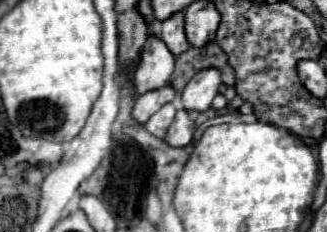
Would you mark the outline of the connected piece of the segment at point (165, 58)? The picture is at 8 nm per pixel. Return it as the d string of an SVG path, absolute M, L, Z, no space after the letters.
M149 36L147 46L141 52L141 60L133 74L133 86L137 94L161 88L169 82L175 66L175 54L165 46L159 36Z

